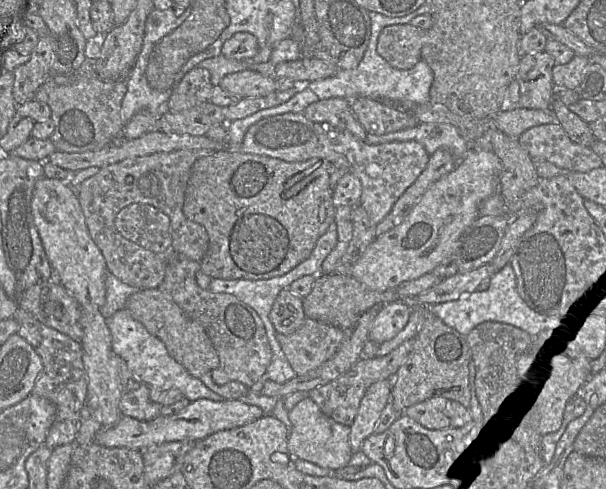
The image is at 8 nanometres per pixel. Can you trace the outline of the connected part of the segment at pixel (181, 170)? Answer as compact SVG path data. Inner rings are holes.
M177 150L129 158L101 168L96 175L86 179L79 185L78 201L85 217L88 232L101 251L108 272L114 274L126 284L137 287L140 290L159 288L163 282L167 267L166 257L126 239L116 228L115 219L117 214L131 204L146 204L161 210L171 221L171 245L173 251L185 258L198 262L204 258L209 247L208 233L202 225L189 220L184 215L183 206L194 163L200 158L215 152L217 150Z

